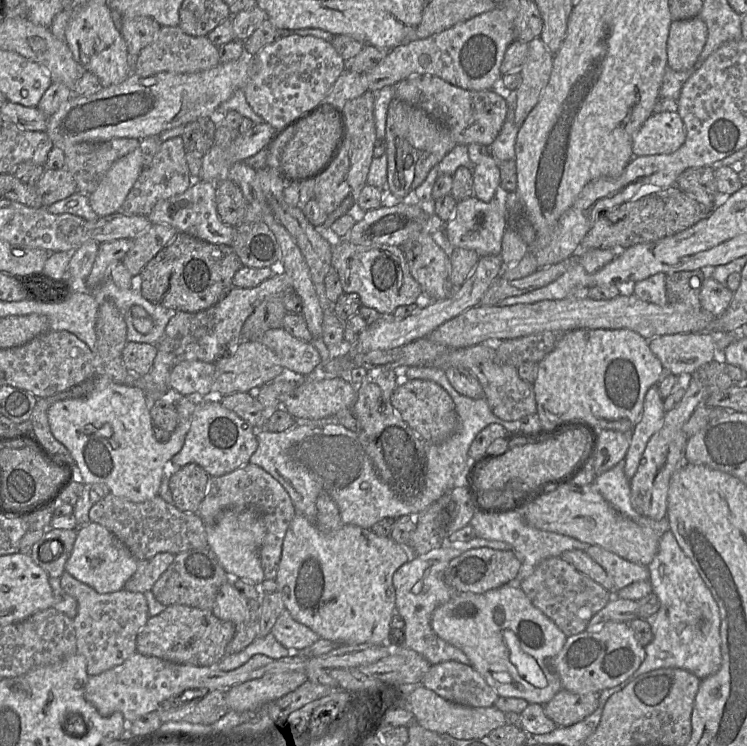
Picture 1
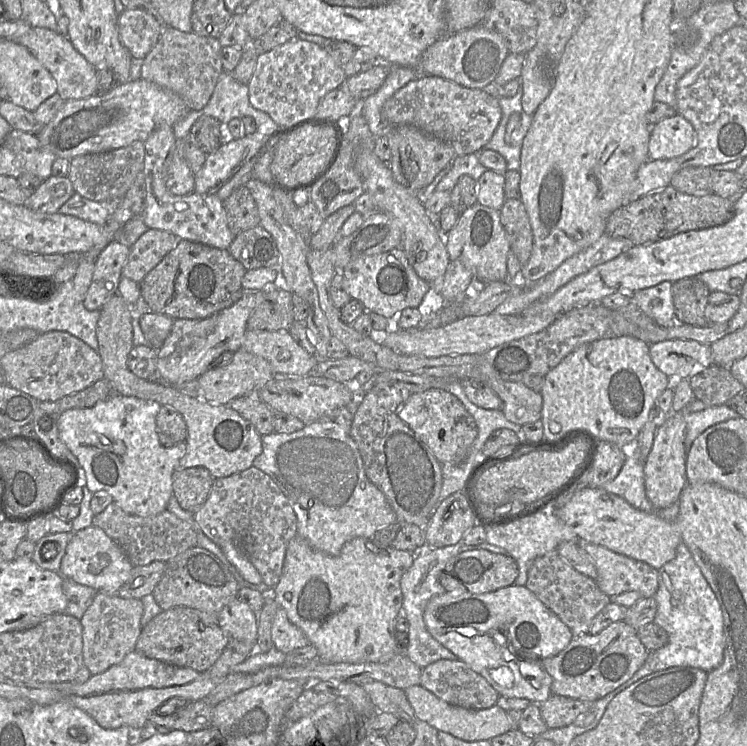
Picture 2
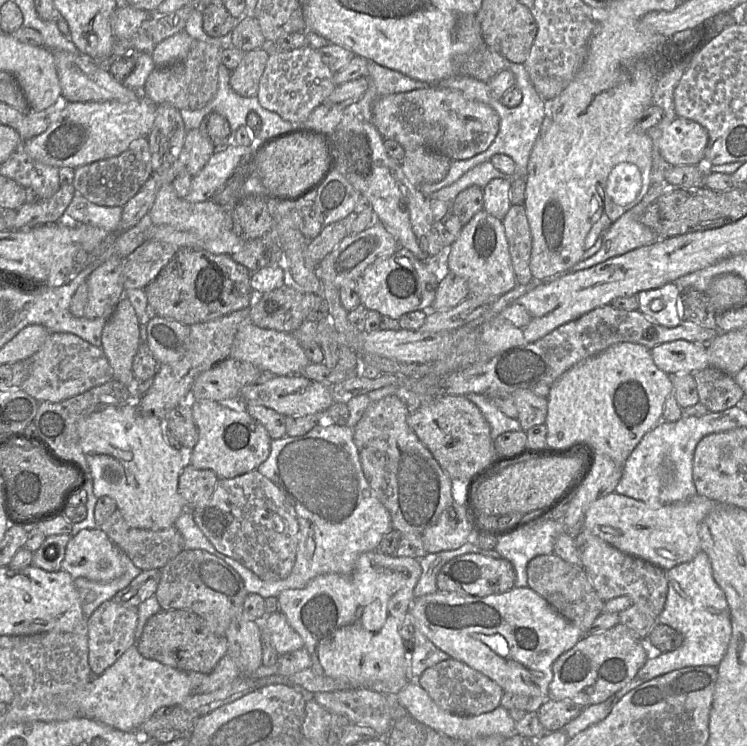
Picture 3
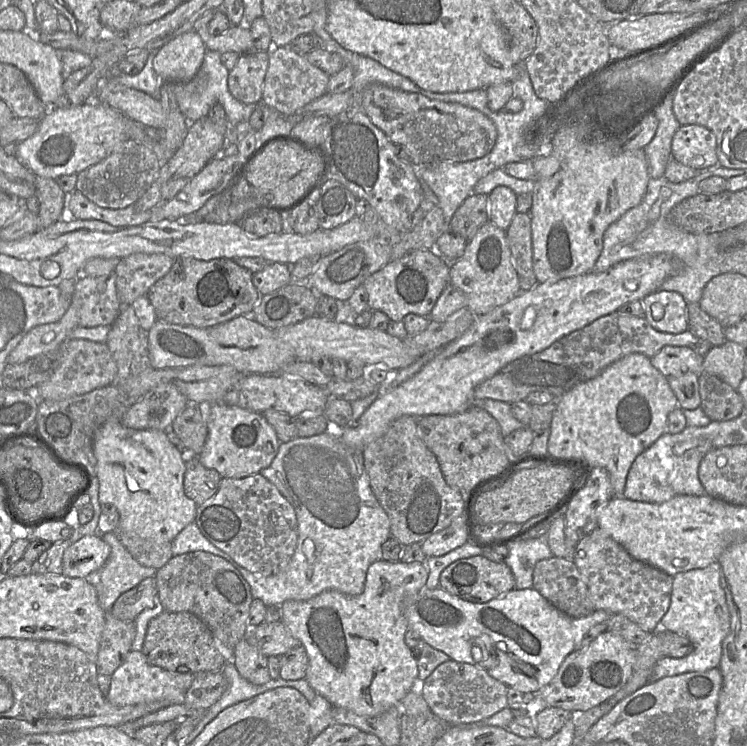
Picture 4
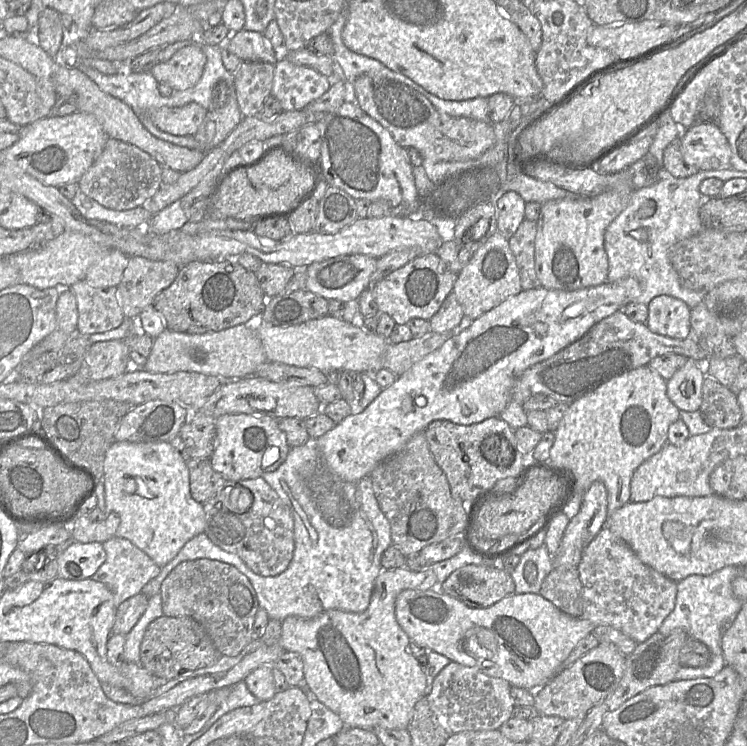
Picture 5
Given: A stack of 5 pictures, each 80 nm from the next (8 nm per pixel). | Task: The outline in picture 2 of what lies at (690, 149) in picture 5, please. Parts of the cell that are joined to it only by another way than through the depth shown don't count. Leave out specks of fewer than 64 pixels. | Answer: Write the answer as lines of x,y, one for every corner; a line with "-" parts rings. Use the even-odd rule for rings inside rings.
680,114
651,126
648,155
650,159
668,159
683,155
697,142
693,125

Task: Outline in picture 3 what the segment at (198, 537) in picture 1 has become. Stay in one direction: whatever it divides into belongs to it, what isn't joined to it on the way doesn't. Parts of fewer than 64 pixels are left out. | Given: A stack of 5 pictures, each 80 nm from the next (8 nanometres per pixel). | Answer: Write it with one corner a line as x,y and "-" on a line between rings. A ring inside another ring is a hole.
118,509
100,525
99,529
142,571
161,569
183,551
183,538
174,525
158,531
133,528
126,523

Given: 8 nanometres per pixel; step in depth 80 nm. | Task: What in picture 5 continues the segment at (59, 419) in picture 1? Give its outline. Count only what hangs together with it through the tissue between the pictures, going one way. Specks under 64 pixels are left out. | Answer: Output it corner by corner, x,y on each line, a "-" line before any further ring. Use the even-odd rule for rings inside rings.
114,441
105,454
103,468
105,508
109,512
115,512
119,515
119,527
116,533
112,534
104,523
93,522
88,519
87,515
79,515
75,522
68,526
72,538
77,543
98,542
102,544
116,536
125,538
148,555
157,566
163,567
177,556
189,540
204,533
205,513
203,504
192,498
186,462
176,453
170,443

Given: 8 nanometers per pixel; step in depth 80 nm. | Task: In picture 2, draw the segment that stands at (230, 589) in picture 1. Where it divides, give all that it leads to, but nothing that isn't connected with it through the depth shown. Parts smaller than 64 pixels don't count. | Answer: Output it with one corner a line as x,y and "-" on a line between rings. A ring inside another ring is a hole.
238,597
226,604
217,616
218,624
230,637
255,644
258,634
258,613

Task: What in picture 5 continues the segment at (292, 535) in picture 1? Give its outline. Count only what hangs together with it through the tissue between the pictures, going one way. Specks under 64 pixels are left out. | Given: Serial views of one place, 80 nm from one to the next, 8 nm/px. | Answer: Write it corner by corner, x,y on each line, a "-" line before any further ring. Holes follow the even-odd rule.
406,566
381,569
374,584
367,609
360,613
332,609
313,618
289,616
281,622
280,645
286,652
298,653
304,665
304,680
314,696
335,712
346,727
373,730
376,727
407,729
415,704
424,696
426,676
419,660
410,651
410,638
401,628
395,616
397,596
406,589
430,590
437,584
431,568
419,572

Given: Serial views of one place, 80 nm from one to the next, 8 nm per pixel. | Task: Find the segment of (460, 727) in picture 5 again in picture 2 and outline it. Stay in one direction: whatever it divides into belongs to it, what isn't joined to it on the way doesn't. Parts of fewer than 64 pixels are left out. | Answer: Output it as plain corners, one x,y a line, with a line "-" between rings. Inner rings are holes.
438,660
422,669
420,684
439,699
467,709
487,709
496,704
499,693
488,681
461,660

